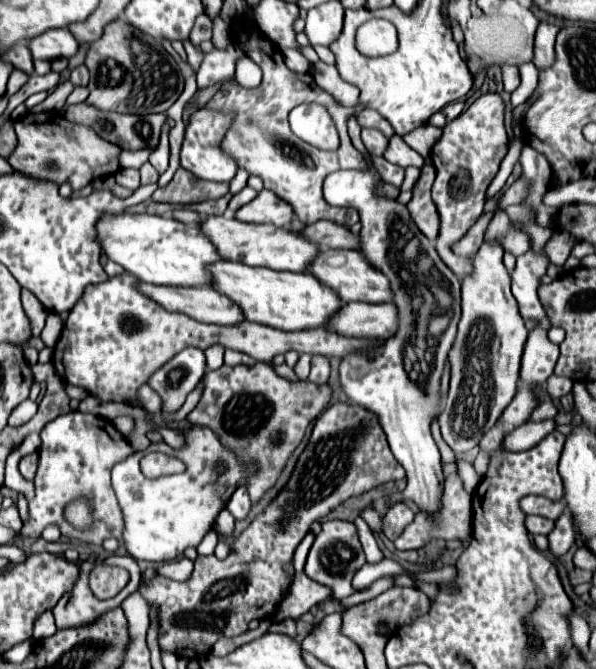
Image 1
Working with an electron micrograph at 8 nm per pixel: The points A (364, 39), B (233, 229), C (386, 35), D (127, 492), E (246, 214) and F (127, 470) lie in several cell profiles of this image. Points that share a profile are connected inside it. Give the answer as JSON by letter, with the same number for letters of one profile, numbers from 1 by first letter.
{"A":1,"B":2,"C":1,"D":3,"E":4,"F":3}

